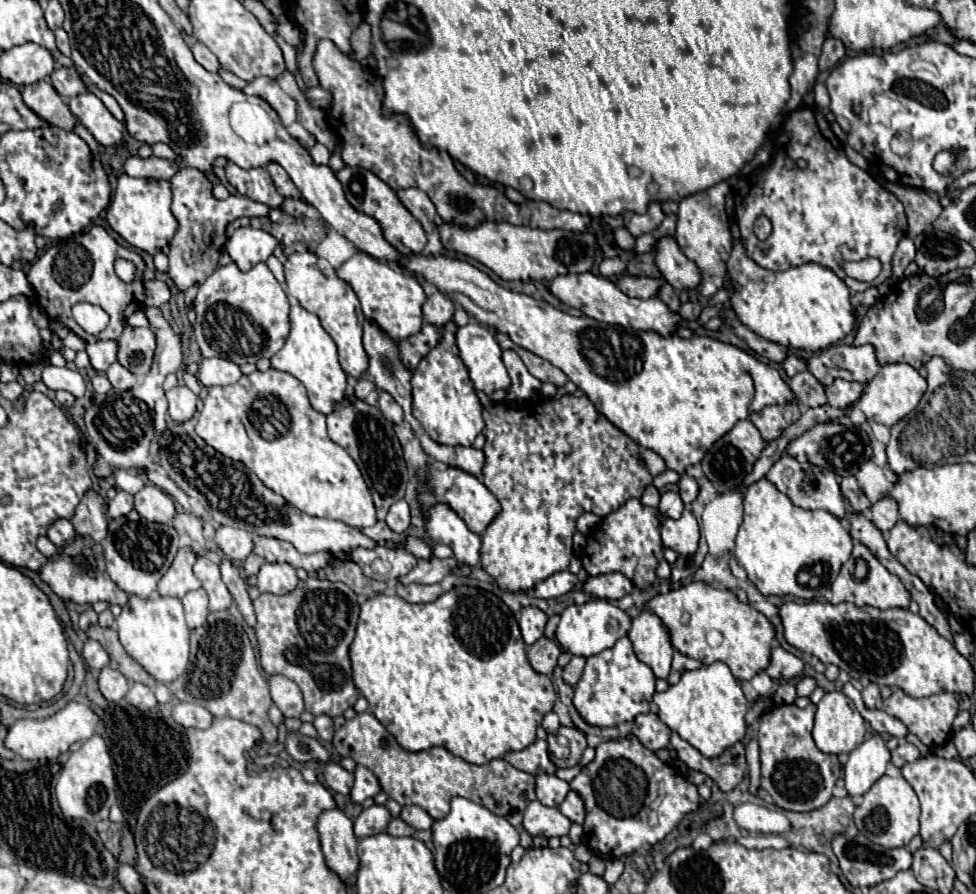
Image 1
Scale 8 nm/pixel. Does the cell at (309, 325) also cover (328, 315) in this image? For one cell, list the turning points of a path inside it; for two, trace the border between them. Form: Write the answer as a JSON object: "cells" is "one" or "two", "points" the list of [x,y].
{"cells":"two","points":[[295,302],[301,304],[301,307],[314,313],[319,318],[321,327],[335,341],[338,349],[339,363],[348,376]]}

